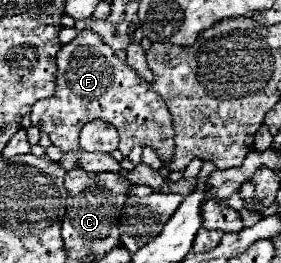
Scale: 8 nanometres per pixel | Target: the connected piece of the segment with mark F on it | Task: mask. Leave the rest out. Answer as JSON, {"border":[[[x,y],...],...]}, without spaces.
{"border":[[[80,30],[72,42],[60,48],[56,62],[56,92],[50,98],[38,100],[30,114],[32,124],[46,132],[54,146],[62,152],[78,148],[78,134],[82,126],[94,118],[102,118],[118,130],[118,150],[124,156],[128,156],[132,146],[152,146],[162,162],[172,158],[174,126],[164,100],[126,62],[122,62],[96,32]]]}

